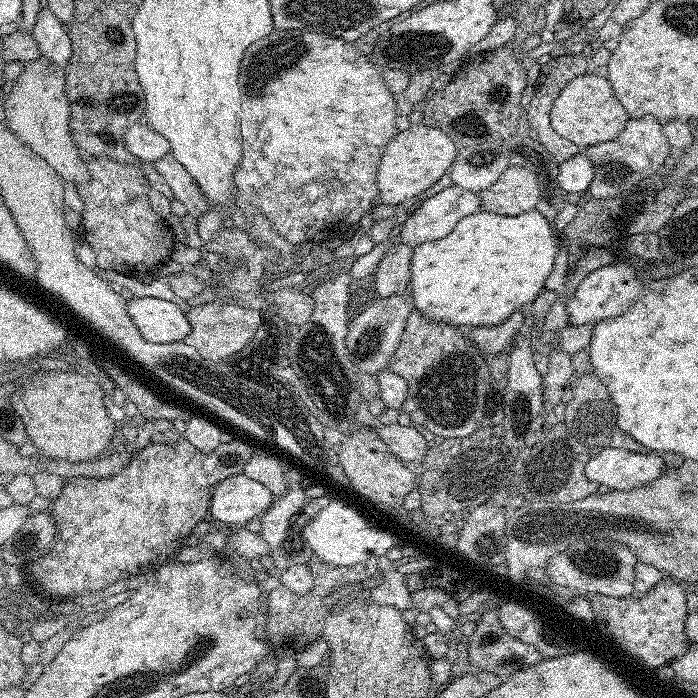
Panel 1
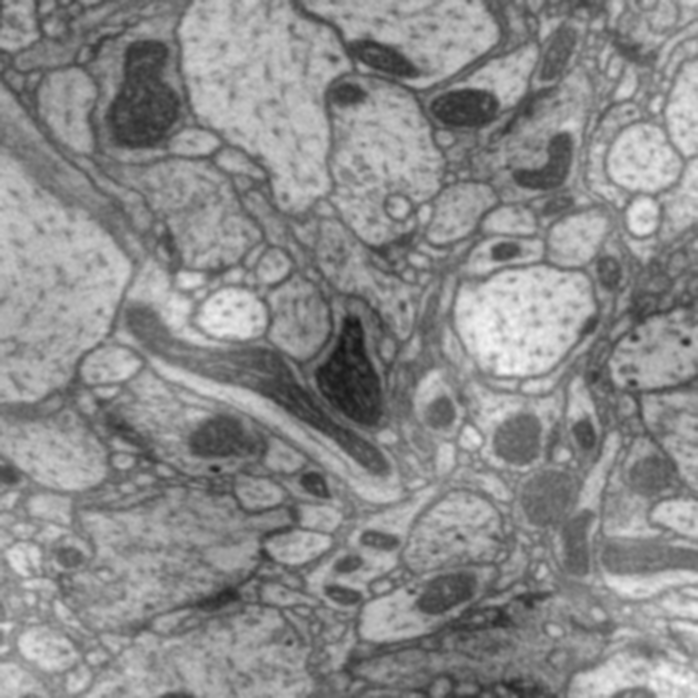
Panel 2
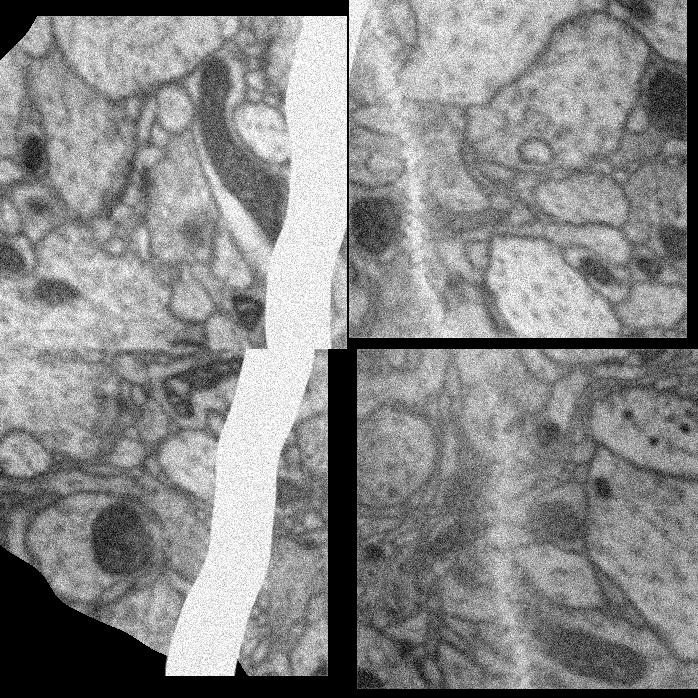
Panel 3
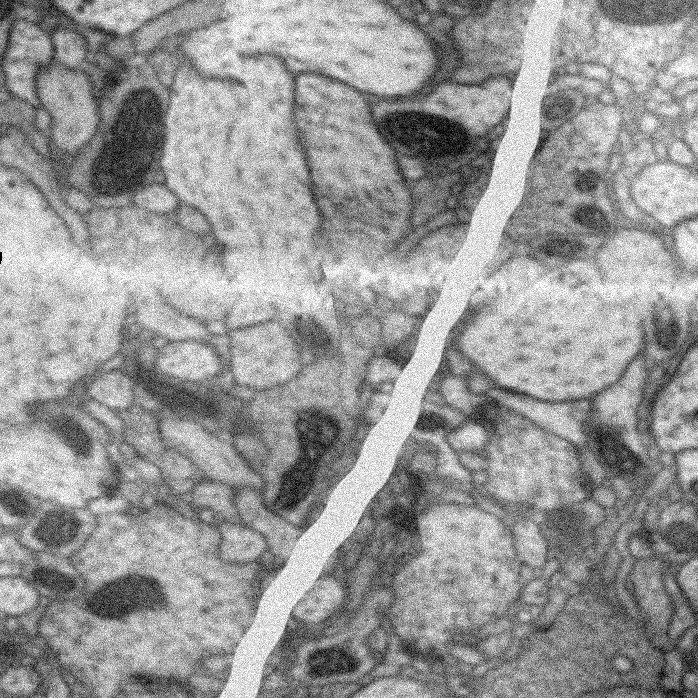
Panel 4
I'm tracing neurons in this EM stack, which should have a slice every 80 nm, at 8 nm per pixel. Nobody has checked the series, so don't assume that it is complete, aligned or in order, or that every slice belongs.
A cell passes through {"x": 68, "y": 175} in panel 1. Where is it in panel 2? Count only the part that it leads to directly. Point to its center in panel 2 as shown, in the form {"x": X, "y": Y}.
{"x": 66, "y": 97}

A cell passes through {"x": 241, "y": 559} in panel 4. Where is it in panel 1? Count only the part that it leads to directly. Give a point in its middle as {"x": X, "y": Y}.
{"x": 204, "y": 433}

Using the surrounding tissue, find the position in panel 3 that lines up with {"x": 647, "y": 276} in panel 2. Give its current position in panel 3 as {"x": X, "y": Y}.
{"x": 683, "y": 366}

